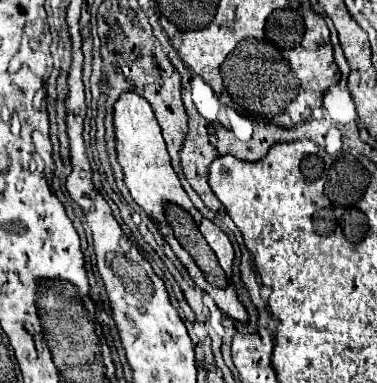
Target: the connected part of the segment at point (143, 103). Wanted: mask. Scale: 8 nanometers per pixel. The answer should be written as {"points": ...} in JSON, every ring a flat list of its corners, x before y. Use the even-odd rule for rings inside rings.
{"points":[[135,92,121,94,119,100,115,102,113,126,115,126,117,162,119,162,121,170,123,170,125,186,129,188,133,200,135,200,135,202,139,204,139,208,145,210,145,212,151,216,151,220,159,226,159,232,163,234,165,242,173,248,175,256,177,256,177,258,181,260,181,264,187,268,187,272,191,274,191,278,195,280,195,284,197,284,201,290,205,290,205,292,215,300,215,304,217,304,227,316,239,320,239,322,245,322,245,320,247,320,247,312,245,312,245,308,241,306,241,302,237,300,235,288,233,288,233,286,213,288,213,286,205,280,203,272,199,270,199,266,195,264,195,260,189,256,189,252,185,252,185,250,181,248,181,244,179,244,177,238,173,236,171,226,169,226,169,224,165,222,165,218,163,218,163,202,175,202,175,204,179,204,181,208,185,208,185,210,193,216,193,220,197,222,197,228,201,230,201,234,203,234,203,238,207,240,207,244,209,244,209,246,213,248,213,252,217,254,217,260,219,260,221,268,225,270,225,274,231,274,233,246,231,246,227,234,225,234,219,226,215,226,211,220,203,218,201,212,191,204,187,192,183,190,183,186,181,186,181,182,179,182,179,176,175,174,173,166,171,166,169,154,167,154,167,150,165,150,165,140,163,140,163,136,161,136,161,128,159,128,159,124,157,124,157,120,155,120,155,114,153,114,151,104,149,104,147,100,143,100,143,96,139,96,139,94,135,94]]}

